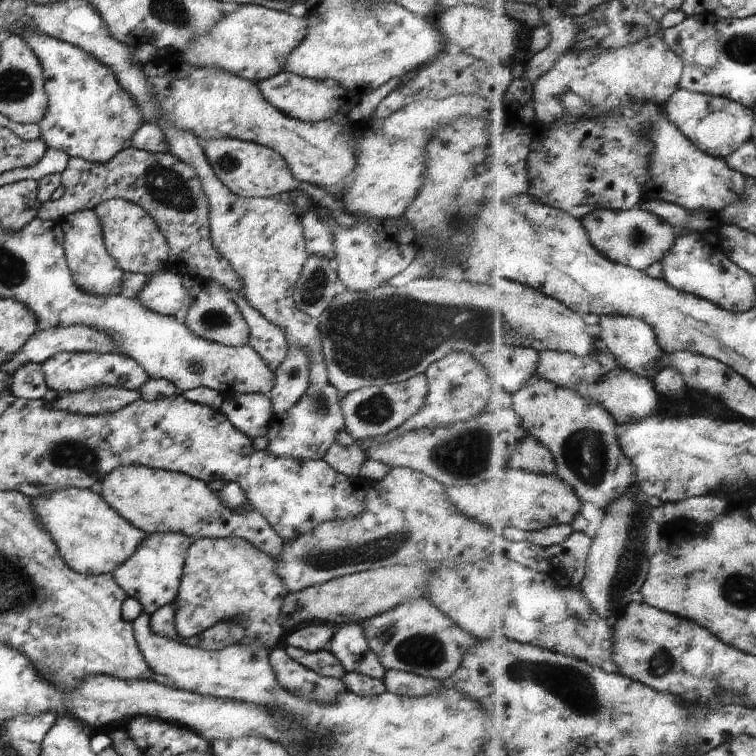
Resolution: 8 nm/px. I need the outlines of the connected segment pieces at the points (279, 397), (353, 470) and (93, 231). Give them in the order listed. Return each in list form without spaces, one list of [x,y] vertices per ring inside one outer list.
[[[289,346],[288,354],[275,370],[275,385],[266,395],[270,399],[275,416],[286,414],[308,390],[310,358],[300,346]]]
[[[338,441],[330,446],[323,458],[336,472],[349,477],[358,477],[360,466],[366,459],[358,442],[352,446],[342,446]]]
[[[84,209],[62,217],[60,226],[64,232],[64,253],[73,281],[78,288],[98,296],[120,295],[124,271],[118,268],[117,262],[108,254],[104,246],[102,226],[93,209]]]

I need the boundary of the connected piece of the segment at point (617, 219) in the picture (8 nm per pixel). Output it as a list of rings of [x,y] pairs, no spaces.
[[[639,206],[626,211],[598,209],[588,217],[584,217],[583,221],[586,230],[589,231],[590,240],[598,250],[602,251],[602,254],[614,259],[614,262],[631,266],[642,272],[648,272],[658,262],[663,262],[679,239],[668,220],[660,218],[653,212],[646,212]]]

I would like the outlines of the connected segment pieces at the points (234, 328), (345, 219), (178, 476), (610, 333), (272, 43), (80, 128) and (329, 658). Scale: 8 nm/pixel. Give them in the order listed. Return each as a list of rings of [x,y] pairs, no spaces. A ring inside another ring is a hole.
[[[195,279],[190,288],[190,296],[192,296],[192,304],[190,308],[183,314],[186,316],[183,322],[200,338],[208,340],[208,342],[216,342],[222,346],[238,348],[249,344],[249,328],[244,320],[238,306],[234,304],[232,296],[228,289],[220,285],[214,280]]]
[[[237,138],[205,140],[202,146],[214,174],[232,194],[238,195],[240,198],[255,199],[270,198],[278,194],[301,190],[309,195],[316,206],[319,205],[330,210],[332,218],[340,226],[352,228],[356,224],[356,218],[345,211],[344,204],[340,199],[334,198],[332,194],[328,194],[320,186],[300,182],[300,180],[294,178],[284,157],[272,148],[255,142],[238,140]]]
[[[120,466],[106,474],[106,478],[100,480],[100,484],[95,488],[96,491],[110,504],[122,518],[126,518],[132,526],[146,534],[179,532],[194,540],[199,538],[216,538],[216,537],[238,537],[252,546],[268,554],[270,558],[276,560],[282,552],[282,544],[285,540],[279,538],[278,533],[269,525],[269,522],[256,510],[250,502],[238,510],[230,510],[230,506],[222,504],[222,498],[218,498],[217,491],[212,490],[208,483],[202,482],[197,478],[176,471],[158,470],[147,466]]]
[[[601,316],[603,328],[600,334],[601,341],[607,350],[612,351],[624,369],[644,375],[654,380],[664,365],[664,348],[661,346],[657,331],[649,322],[635,316]]]
[[[247,3],[234,12],[226,12],[222,14],[222,20],[214,24],[214,28],[208,34],[198,34],[187,52],[180,52],[182,61],[190,66],[198,68],[216,68],[216,70],[225,70],[239,76],[244,80],[259,83],[273,77],[275,74],[284,70],[285,58],[290,56],[290,52],[294,50],[301,40],[306,36],[306,19],[300,12],[282,12],[274,9],[266,8],[262,5],[254,5]]]
[[[20,28],[20,36],[40,60],[49,97],[44,118],[38,123],[40,139],[48,149],[65,152],[92,164],[106,164],[116,153],[132,147],[132,134],[144,124],[142,110],[118,84],[110,67],[85,50],[38,30]]]
[[[294,646],[284,647],[286,654],[289,654],[294,662],[298,662],[308,670],[313,670],[316,674],[341,679],[346,673],[342,663],[326,649],[310,652]]]

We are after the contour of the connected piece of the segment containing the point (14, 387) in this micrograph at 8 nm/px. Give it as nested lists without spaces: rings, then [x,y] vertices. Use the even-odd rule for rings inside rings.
[[[42,364],[18,366],[11,375],[10,392],[24,399],[42,399],[49,389],[45,381]]]

